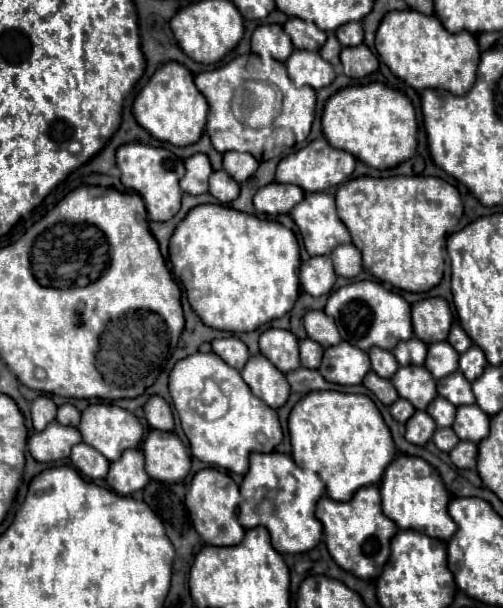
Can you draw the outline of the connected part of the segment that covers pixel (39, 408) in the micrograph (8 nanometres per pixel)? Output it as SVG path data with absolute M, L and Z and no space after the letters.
M37 397L31 403L31 417L35 431L45 429L55 419L55 413L57 413L57 405L49 397Z

